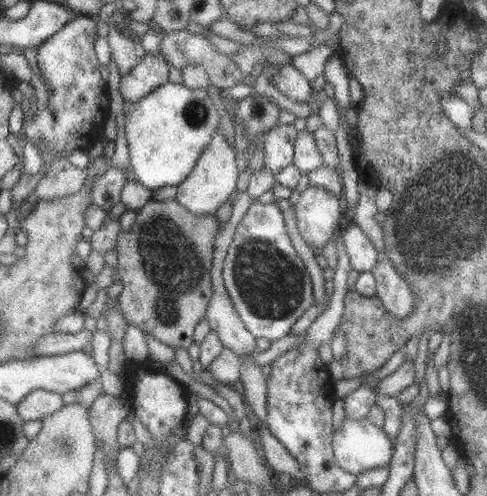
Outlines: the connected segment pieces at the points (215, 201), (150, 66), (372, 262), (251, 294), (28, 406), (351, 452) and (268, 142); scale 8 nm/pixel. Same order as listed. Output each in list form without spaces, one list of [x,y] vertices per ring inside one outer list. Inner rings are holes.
[[[220,129],[206,144],[202,154],[196,160],[192,172],[181,180],[177,186],[175,200],[192,214],[214,215],[224,202],[230,199],[232,192],[236,189],[236,181],[240,170],[236,167],[236,152],[234,146],[226,140]]]
[[[146,54],[136,67],[121,77],[120,94],[128,102],[137,103],[168,80],[169,65],[160,54]]]
[[[350,220],[344,222],[341,228],[342,231],[337,235],[342,237],[350,267],[359,274],[372,271],[378,263],[378,251],[374,243]]]
[[[256,200],[242,216],[233,235],[233,241],[223,263],[222,278],[225,289],[232,299],[240,320],[243,320],[246,330],[253,334],[255,339],[278,340],[289,334],[293,324],[314,304],[311,278],[296,249],[292,246],[285,227],[283,212],[274,201],[264,204]]]
[[[36,389],[18,403],[17,408],[19,416],[24,422],[28,422],[41,421],[45,416],[60,410],[64,405],[61,394]]]
[[[345,417],[340,428],[333,432],[332,451],[336,465],[340,466],[344,472],[358,476],[362,472],[374,470],[374,468],[389,466],[393,454],[393,444],[383,428],[372,424],[367,417],[360,420],[350,420]]]
[[[277,126],[261,136],[257,145],[264,153],[264,166],[274,173],[293,164],[294,145],[297,131],[290,126]]]

